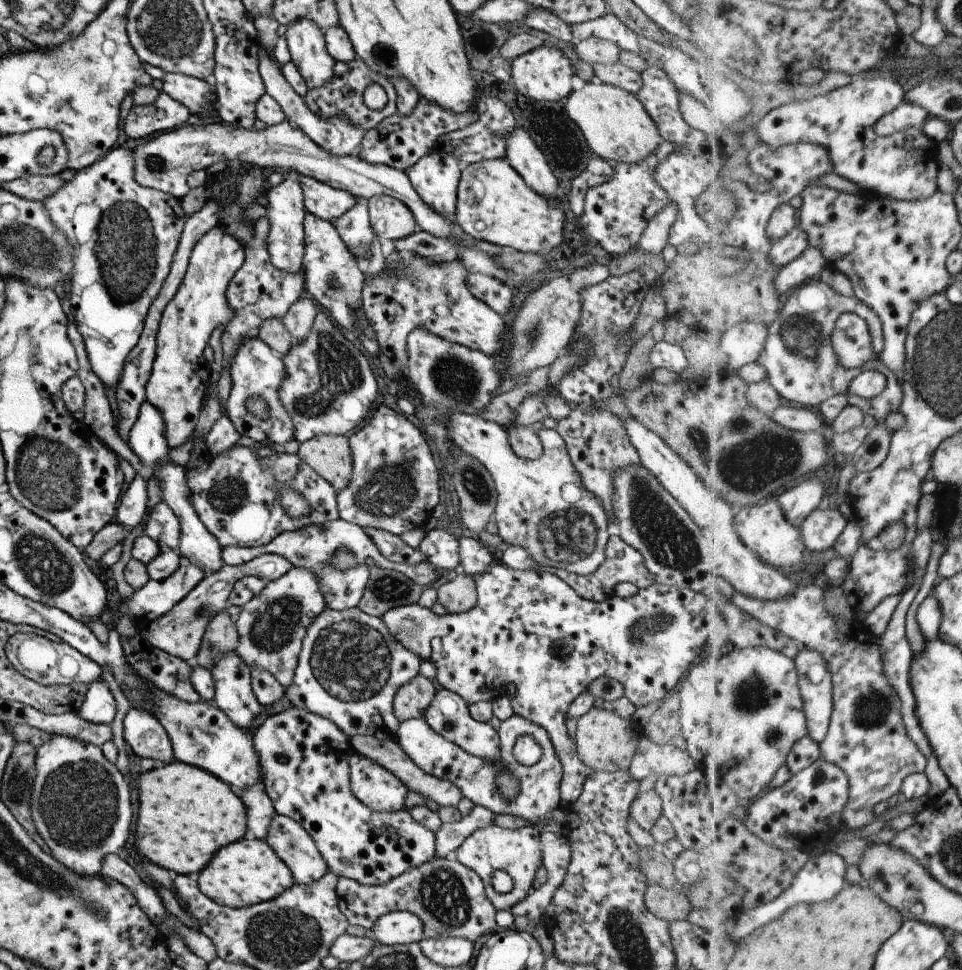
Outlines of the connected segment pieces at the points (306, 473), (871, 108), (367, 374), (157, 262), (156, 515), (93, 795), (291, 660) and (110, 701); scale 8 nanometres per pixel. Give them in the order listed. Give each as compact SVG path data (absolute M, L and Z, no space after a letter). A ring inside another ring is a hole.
M234 445L215 455L207 451L202 462L204 462L204 467L197 470L188 469L186 466L189 499L198 518L206 530L215 536L221 547L228 545L259 547L274 540L274 537L281 532L294 531L310 525L321 525L339 518L338 491L297 454L276 452L267 459L261 459L251 447ZM274 487L291 487L299 492L308 501L311 511L306 516L297 519L291 517L285 508L282 508L281 502L277 499L279 492Z
M860 74L854 76L851 84L827 95L812 99L806 97L803 101L788 103L772 110L759 121L756 130L761 137L760 142L774 149L804 141L825 146L830 151L834 171L855 182L868 193L903 201L921 201L940 192L939 176L942 163L938 160L939 143L934 142L933 138L920 127L910 127L888 136L882 135L877 130L877 124L888 113L897 111L905 103L907 94L904 92L904 86L894 77L868 79L865 74Z
M320 308L309 335L304 340L294 343L281 358L285 366L285 379L279 386L279 399L293 422L293 438L300 443L320 435L346 436L370 416L372 402L378 394L378 385L370 362L356 346L352 346L350 340L344 338L344 334L338 330L336 324L330 322L330 319L326 316L326 311Z
M122 147L108 151L88 168L79 170L72 180L42 202L54 226L67 236L74 247L75 265L68 285L69 298L92 370L106 386L115 390L126 357L136 346L144 328L150 305L160 294L169 275L188 216L182 211L179 198L142 186L135 179L135 152Z
M164 502L153 507L144 534L156 541L161 550L178 550L181 524L174 511Z
M51 735L48 742L43 743L36 749L35 756L35 769L37 770L35 776L35 783L33 784L33 793L31 796L31 815L34 819L34 824L37 828L37 838L43 844L52 856L58 860L59 863L67 866L72 872L78 873L82 876L94 876L100 875L101 862L104 856L108 853L118 853L126 844L130 832L132 832L132 818L134 818L134 812L132 812L132 799L130 800L130 794L133 787L126 781L126 778L116 769L116 766L112 764L102 752L102 749L95 744L85 743L81 740L69 737L66 735Z
M293 566L280 578L267 582L262 592L241 608L242 611L239 613L238 619L235 620L238 644L234 651L250 668L252 665L265 668L286 690L293 683L307 628L326 607L319 585L319 576L310 569Z
M103 680L90 683L88 686L89 691L77 712L78 716L95 725L108 725L116 716L116 700L110 688Z

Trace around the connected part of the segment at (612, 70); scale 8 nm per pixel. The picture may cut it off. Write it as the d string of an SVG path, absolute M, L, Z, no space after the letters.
M620 62L592 66L595 72L595 79L602 83L621 88L633 95L636 95L642 88L643 80L640 72L636 69L628 68Z

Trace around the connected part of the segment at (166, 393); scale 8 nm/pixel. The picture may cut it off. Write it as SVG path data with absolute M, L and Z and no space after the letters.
M218 226L211 228L210 232L207 232L194 245L187 271L177 293L163 310L156 337L155 359L145 386L145 401L157 408L162 415L165 424L165 437L171 449L178 448L185 443L199 421L203 398L209 390L211 373L210 364L204 357L203 350L210 340L212 330L219 324L227 325L235 313L226 300L225 292L234 274L243 267L246 255L243 246L235 238L224 234Z

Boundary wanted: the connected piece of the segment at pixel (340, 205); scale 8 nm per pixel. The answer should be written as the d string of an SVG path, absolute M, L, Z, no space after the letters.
M301 175L300 184L306 210L325 221L336 220L357 203L348 191L335 189L325 182Z

